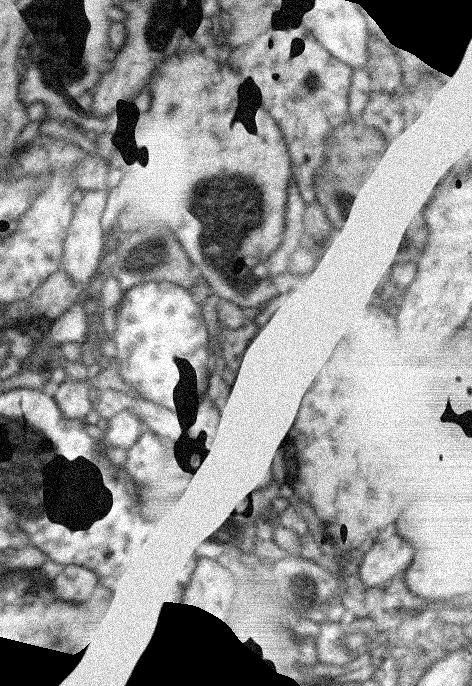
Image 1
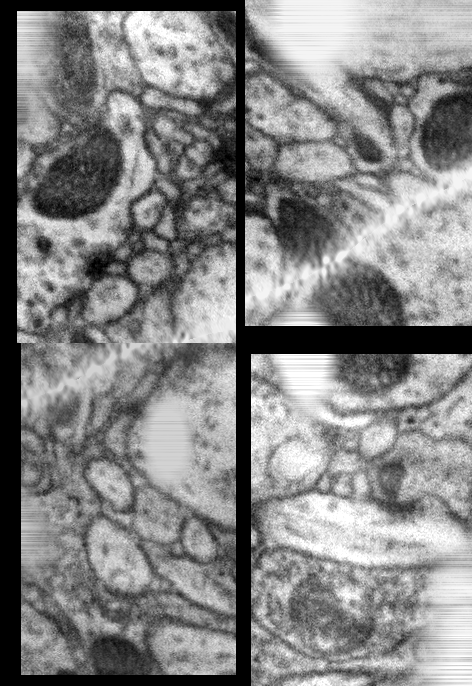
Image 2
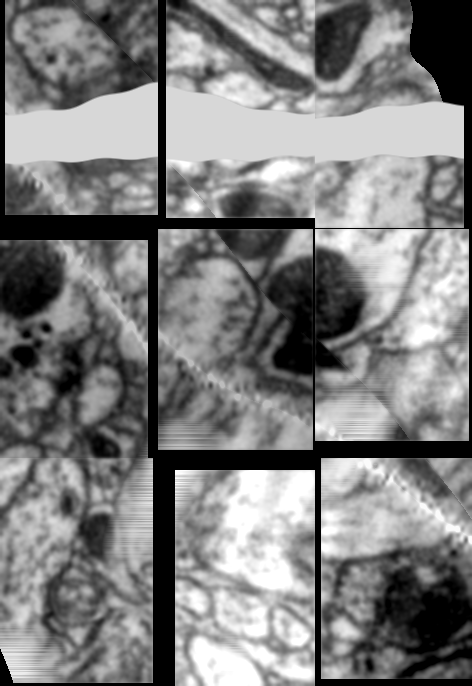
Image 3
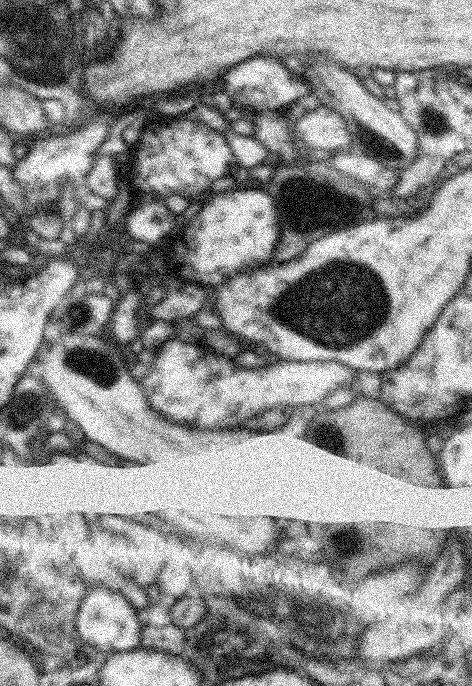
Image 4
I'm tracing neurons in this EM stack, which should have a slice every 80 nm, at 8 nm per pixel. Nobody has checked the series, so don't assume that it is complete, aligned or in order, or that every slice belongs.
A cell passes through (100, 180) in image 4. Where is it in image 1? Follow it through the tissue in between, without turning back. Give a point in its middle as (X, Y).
(72, 397)

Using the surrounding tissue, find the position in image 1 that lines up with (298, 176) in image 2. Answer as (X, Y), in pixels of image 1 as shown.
(96, 249)

